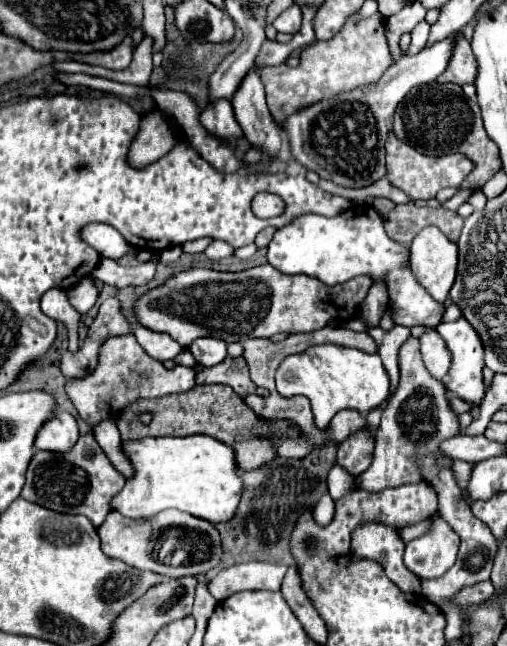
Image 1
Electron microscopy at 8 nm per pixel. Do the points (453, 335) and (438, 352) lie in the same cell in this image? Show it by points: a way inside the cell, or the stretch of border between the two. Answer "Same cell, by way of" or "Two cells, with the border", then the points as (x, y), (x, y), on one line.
Two cells, with the border (435, 329), (443, 337), (452, 354), (452, 364), (444, 381)

